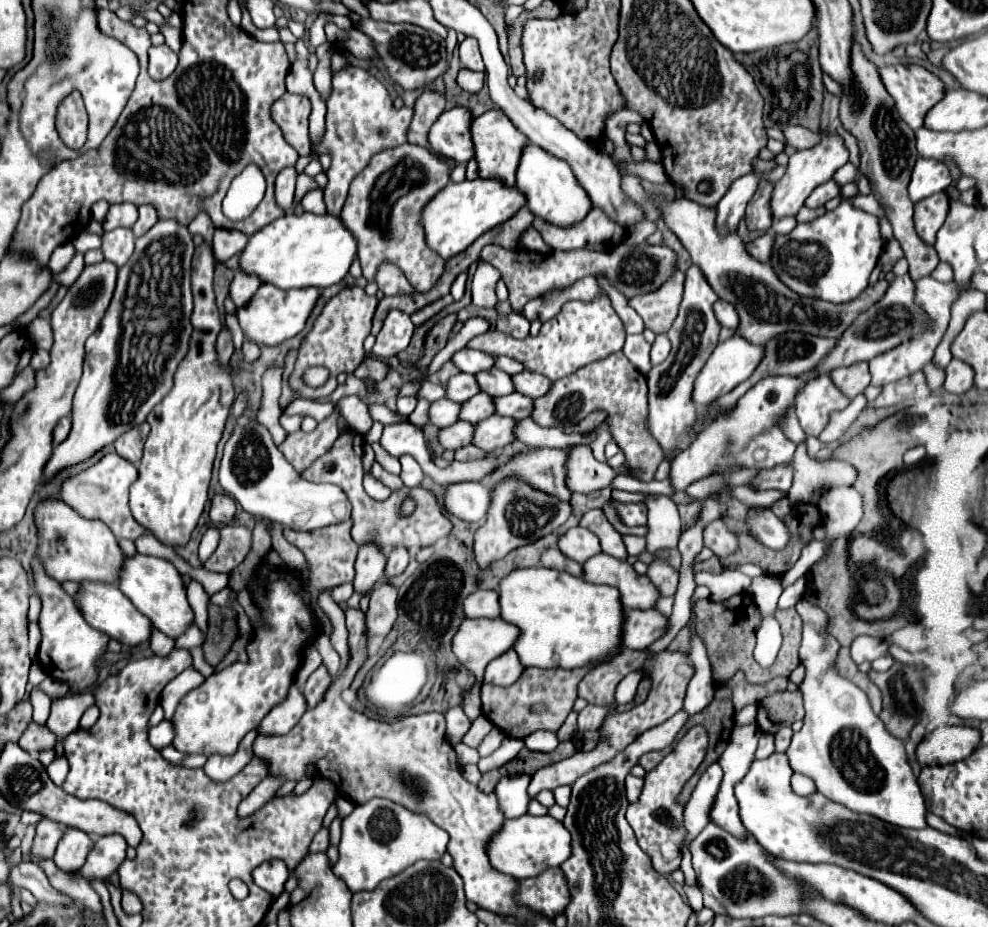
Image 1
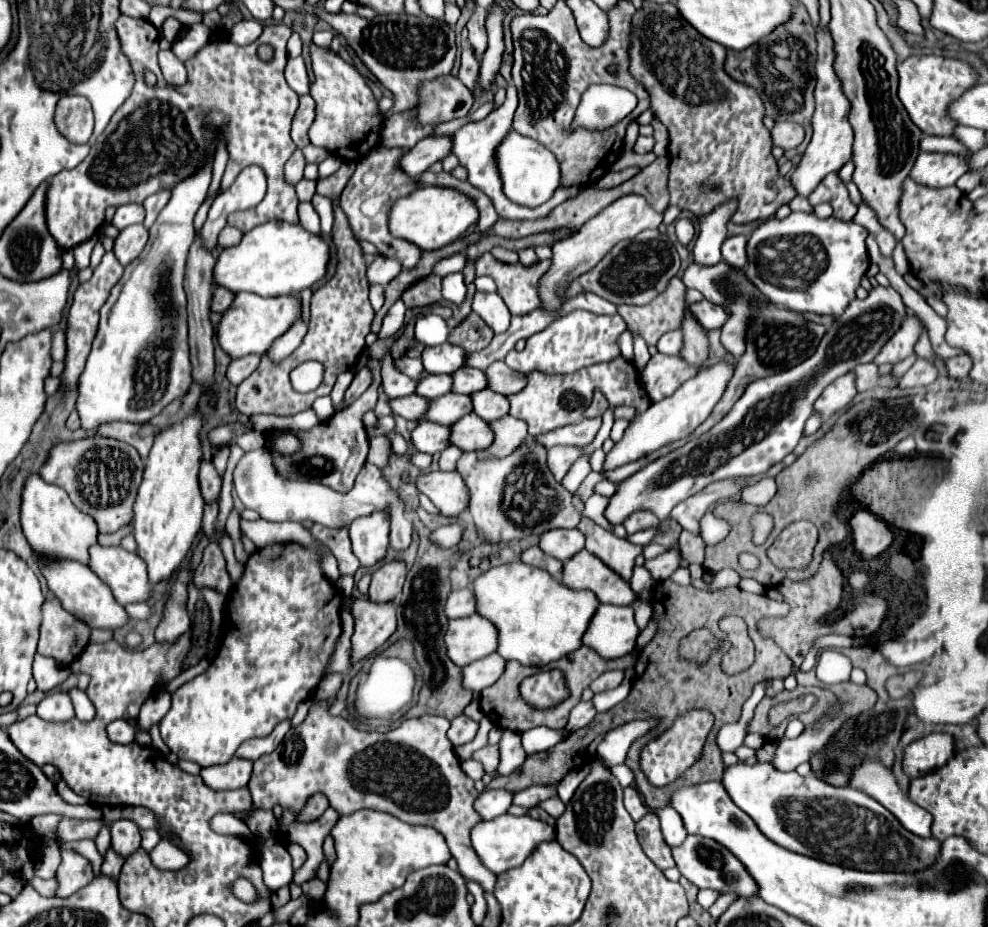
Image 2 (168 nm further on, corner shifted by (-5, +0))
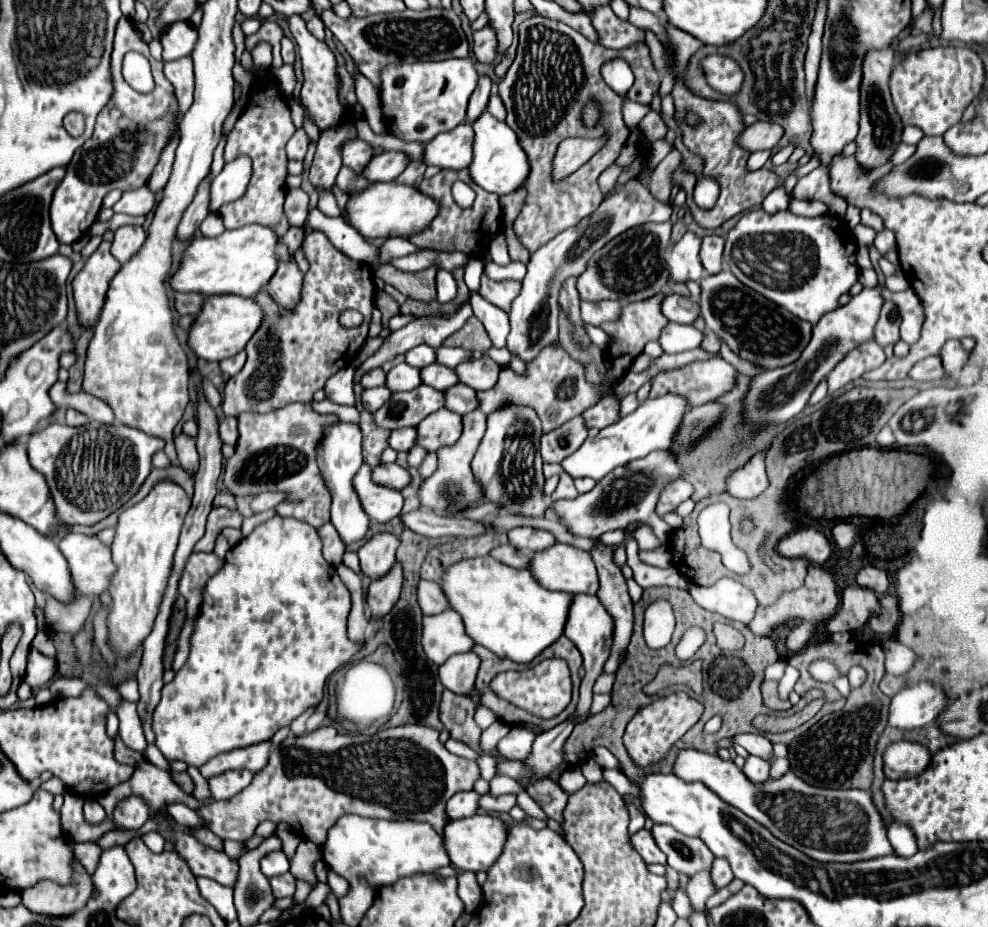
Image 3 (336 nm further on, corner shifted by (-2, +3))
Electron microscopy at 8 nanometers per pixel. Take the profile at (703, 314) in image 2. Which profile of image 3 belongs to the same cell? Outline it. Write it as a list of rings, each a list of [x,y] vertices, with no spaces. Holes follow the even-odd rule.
[[[669,294],[663,300],[663,312],[671,322],[693,324],[701,314],[701,306],[695,304],[691,298],[685,298],[679,294]]]

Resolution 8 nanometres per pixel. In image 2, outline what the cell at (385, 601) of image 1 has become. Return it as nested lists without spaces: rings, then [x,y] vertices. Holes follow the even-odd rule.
[[[386,561],[382,567],[378,567],[372,573],[372,581],[368,587],[368,597],[372,601],[388,601],[396,599],[402,591],[406,577],[406,565],[404,561]]]

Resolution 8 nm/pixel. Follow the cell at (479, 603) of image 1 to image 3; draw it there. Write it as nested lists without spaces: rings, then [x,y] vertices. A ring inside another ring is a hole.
[[[421,580],[417,586],[417,596],[419,596],[419,604],[421,610],[429,616],[445,612],[447,608],[451,608],[449,600],[445,598],[443,588],[437,582],[429,582],[429,580]]]

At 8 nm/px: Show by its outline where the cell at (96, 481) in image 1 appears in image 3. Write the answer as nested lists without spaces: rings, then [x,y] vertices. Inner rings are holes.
[[[53,422],[51,426],[37,430],[29,436],[27,452],[29,452],[31,466],[37,472],[41,472],[49,484],[49,490],[53,492],[53,500],[57,504],[57,512],[61,520],[69,524],[93,526],[105,520],[115,510],[119,510],[123,504],[127,504],[137,494],[139,486],[145,482],[145,478],[151,472],[151,456],[163,446],[165,442],[161,438],[149,436],[129,426],[109,426],[109,424],[101,426],[97,422],[87,422],[85,426],[71,428],[71,426]]]

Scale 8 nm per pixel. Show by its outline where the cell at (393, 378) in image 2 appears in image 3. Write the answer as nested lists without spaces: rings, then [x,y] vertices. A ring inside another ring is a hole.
[[[375,368],[369,374],[365,374],[365,378],[361,378],[361,386],[363,388],[377,388],[377,386],[385,386],[385,376],[387,372],[383,368]]]

